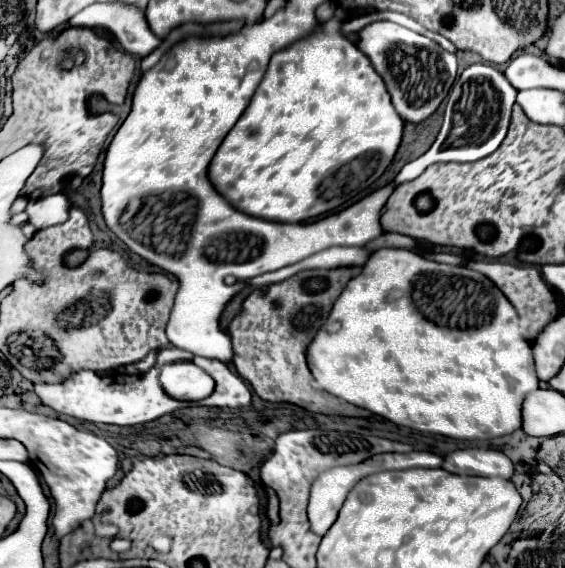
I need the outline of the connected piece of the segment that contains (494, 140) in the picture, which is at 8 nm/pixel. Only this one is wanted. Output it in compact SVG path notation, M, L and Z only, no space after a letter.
M485 63L469 65L461 73L461 77L453 83L453 87L447 95L445 119L443 119L443 125L441 125L441 131L439 131L435 143L431 145L431 149L425 155L403 165L403 169L395 177L395 185L415 179L431 163L449 163L449 161L471 163L471 161L479 161L479 159L491 155L507 135L515 97L517 97L517 91L513 89L513 85L505 79L505 75L497 67L485 65Z

